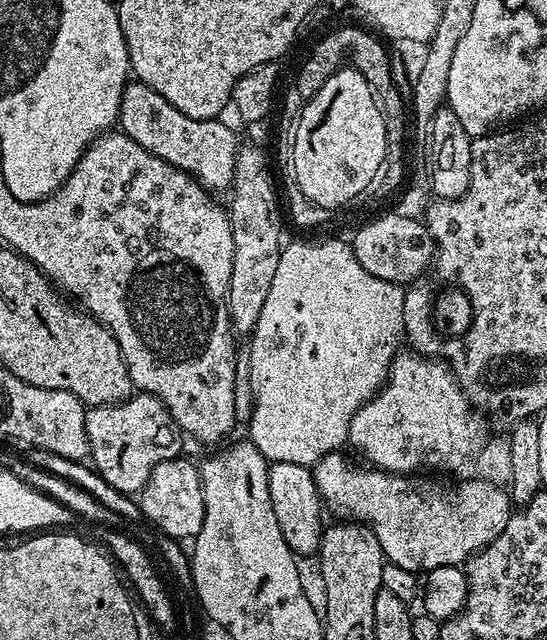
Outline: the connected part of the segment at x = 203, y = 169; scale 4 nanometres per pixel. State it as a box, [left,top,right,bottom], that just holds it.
[118,79,238,193]

